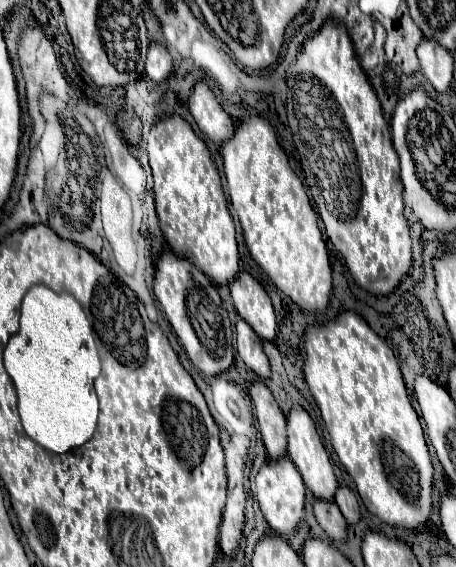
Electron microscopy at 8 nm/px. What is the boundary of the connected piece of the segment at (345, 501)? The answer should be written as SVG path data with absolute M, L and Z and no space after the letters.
M338 487L336 495L334 495L334 503L340 507L342 515L346 517L348 525L356 525L360 521L360 507L358 507L358 499L352 493L350 487Z

